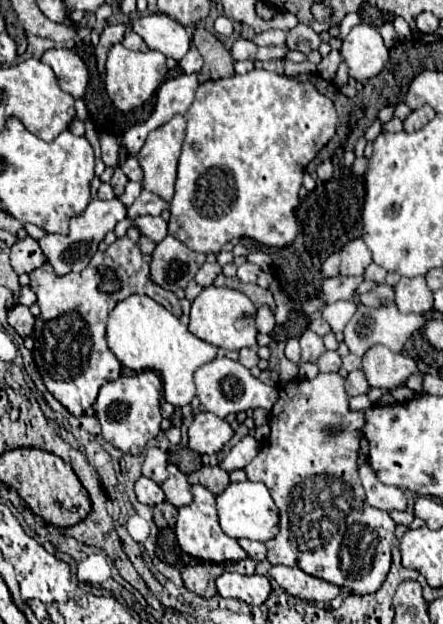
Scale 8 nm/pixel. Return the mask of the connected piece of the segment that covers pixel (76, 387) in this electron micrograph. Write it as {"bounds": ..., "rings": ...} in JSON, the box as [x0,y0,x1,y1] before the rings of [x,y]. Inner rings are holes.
{"bounds":[29,227,189,417],"rings":[[[131,227],[105,251],[97,251],[91,263],[79,273],[57,277],[47,263],[29,273],[31,289],[35,291],[37,305],[41,307],[41,315],[37,317],[33,329],[33,359],[49,393],[75,417],[81,417],[95,403],[99,389],[107,381],[121,375],[121,363],[107,349],[105,341],[107,315],[119,301],[135,293],[145,295],[149,283],[149,297],[165,305],[165,309],[175,317],[181,317],[189,311],[187,299],[179,299],[173,292],[165,291],[149,281],[151,255],[141,253],[139,241],[141,231]]]}

